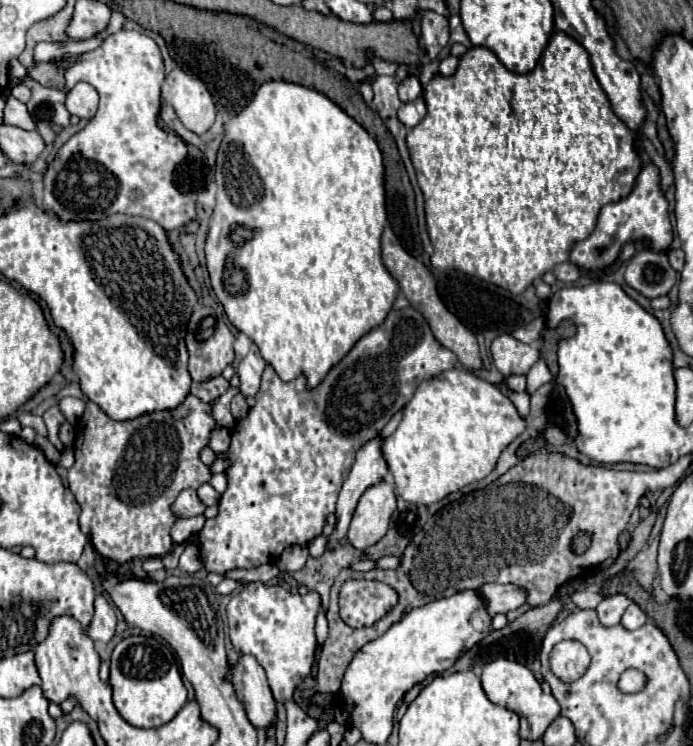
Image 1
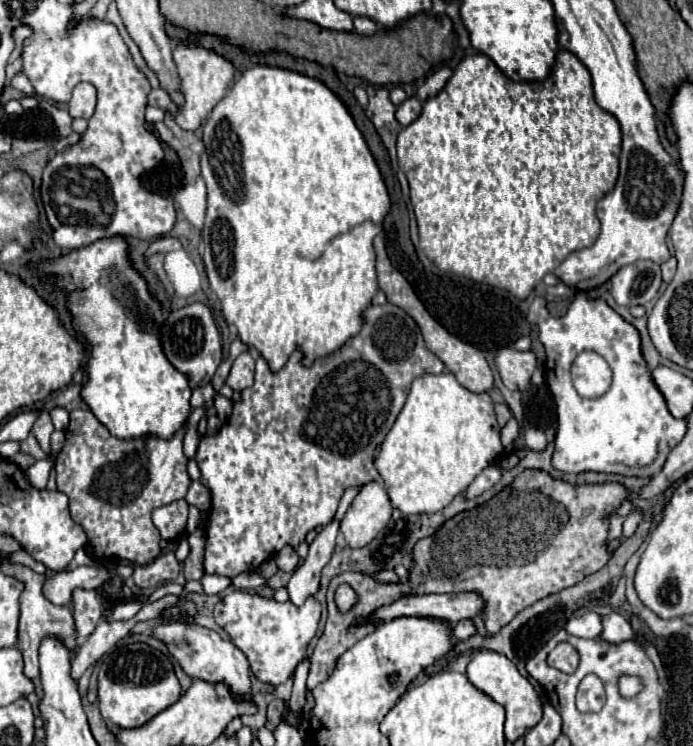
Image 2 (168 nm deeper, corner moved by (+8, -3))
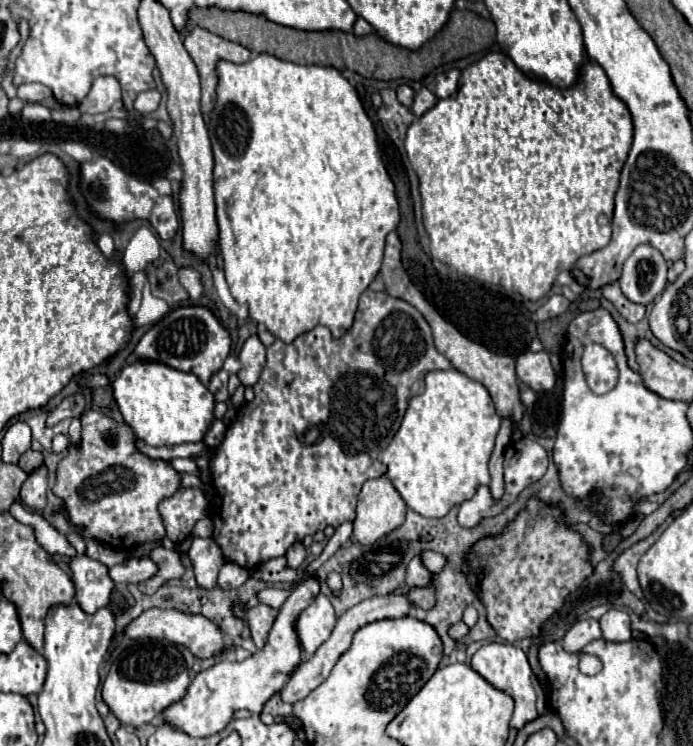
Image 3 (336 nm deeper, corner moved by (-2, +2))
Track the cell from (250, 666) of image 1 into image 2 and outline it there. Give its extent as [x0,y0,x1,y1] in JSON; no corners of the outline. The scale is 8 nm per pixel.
[152,622,250,698]

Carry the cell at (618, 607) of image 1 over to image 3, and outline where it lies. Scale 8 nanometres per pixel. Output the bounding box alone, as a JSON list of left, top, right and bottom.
[562,619,602,651]

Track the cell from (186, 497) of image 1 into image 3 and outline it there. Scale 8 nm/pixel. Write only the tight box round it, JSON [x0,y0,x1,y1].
[160,489,208,543]

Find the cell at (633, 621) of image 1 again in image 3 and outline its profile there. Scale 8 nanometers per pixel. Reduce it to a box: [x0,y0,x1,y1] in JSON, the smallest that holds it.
[600,609,632,641]

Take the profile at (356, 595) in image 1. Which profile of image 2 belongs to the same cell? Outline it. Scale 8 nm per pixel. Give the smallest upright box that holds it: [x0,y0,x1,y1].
[336,584,356,612]

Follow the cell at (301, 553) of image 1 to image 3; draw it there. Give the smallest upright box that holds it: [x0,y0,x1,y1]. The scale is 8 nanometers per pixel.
[286,543,308,569]

